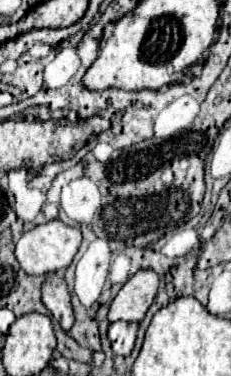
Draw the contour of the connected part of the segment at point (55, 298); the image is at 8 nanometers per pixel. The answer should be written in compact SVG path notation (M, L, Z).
M49 274L41 286L41 302L45 304L45 308L53 314L53 318L61 324L61 328L67 332L75 318L73 318L73 308L71 308L71 296L67 290L67 282L65 278L61 278L61 282L53 282L53 276Z

